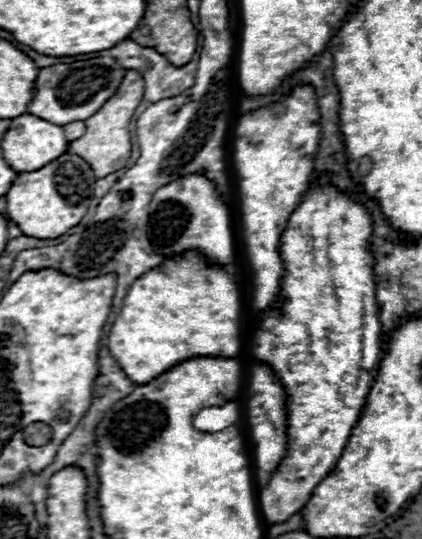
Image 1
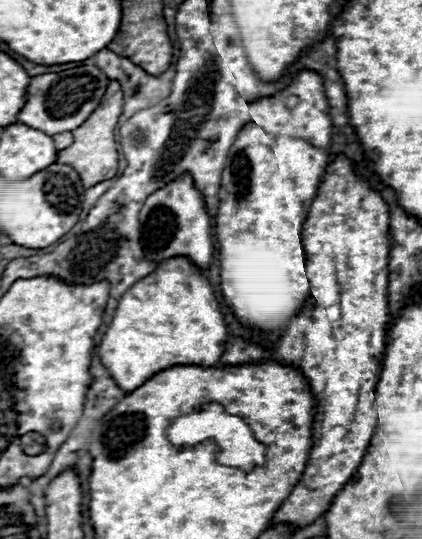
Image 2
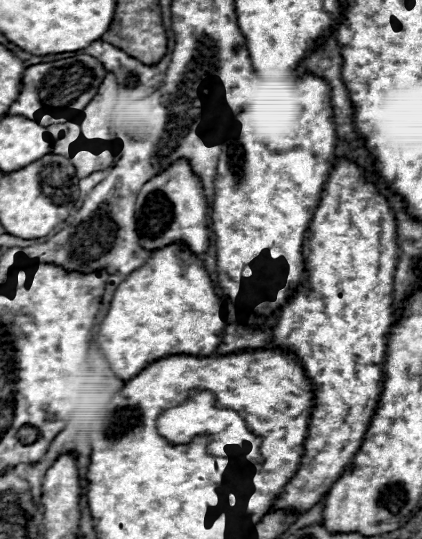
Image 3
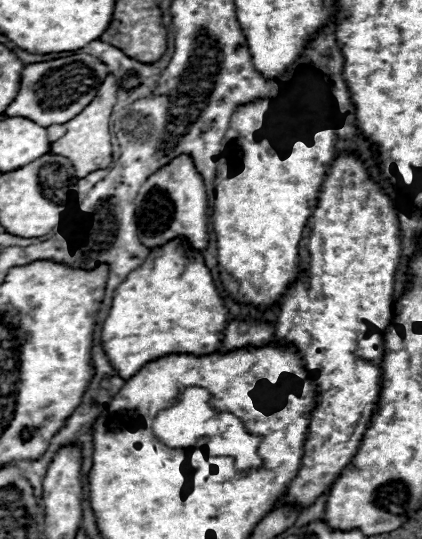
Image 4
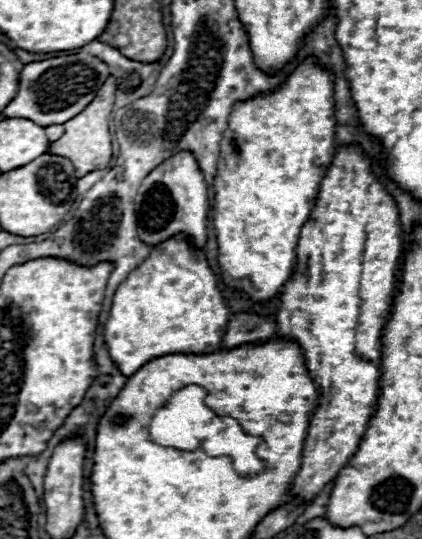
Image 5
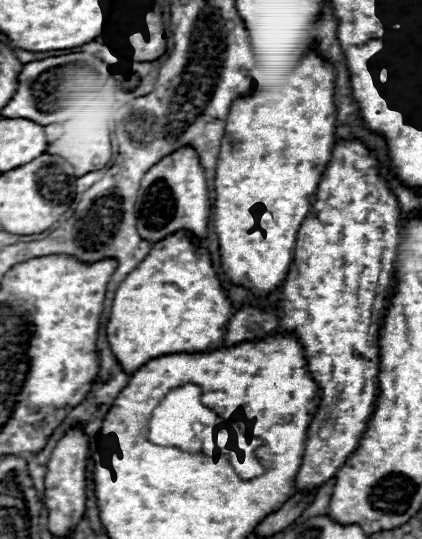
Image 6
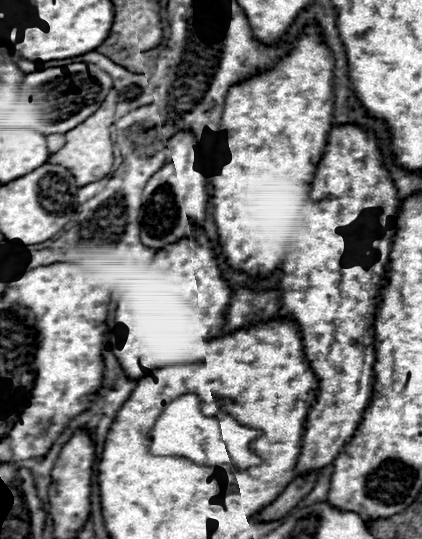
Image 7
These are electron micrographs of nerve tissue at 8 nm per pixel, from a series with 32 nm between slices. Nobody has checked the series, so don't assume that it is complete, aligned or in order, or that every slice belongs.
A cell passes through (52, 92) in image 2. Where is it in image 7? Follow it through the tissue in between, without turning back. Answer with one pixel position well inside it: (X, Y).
(56, 101)

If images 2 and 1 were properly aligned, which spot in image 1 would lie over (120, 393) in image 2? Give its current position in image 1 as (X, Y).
(134, 383)

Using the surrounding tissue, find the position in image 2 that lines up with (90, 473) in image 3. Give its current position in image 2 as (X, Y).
(94, 482)

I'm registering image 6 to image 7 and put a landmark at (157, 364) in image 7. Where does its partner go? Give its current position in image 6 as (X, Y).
(154, 353)

